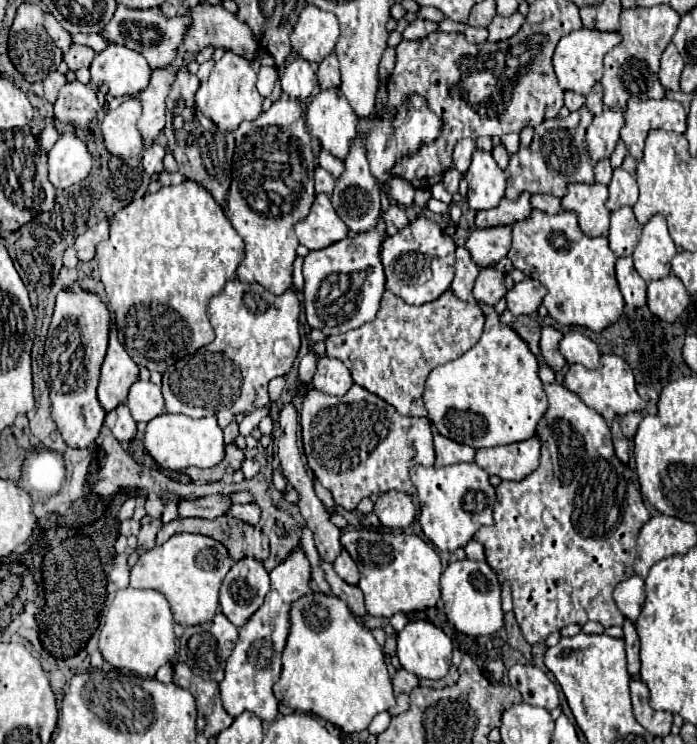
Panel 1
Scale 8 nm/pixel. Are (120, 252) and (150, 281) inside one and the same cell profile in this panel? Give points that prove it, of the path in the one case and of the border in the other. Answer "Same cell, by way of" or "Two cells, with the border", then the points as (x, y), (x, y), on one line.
Same cell, by way of (129, 257)

